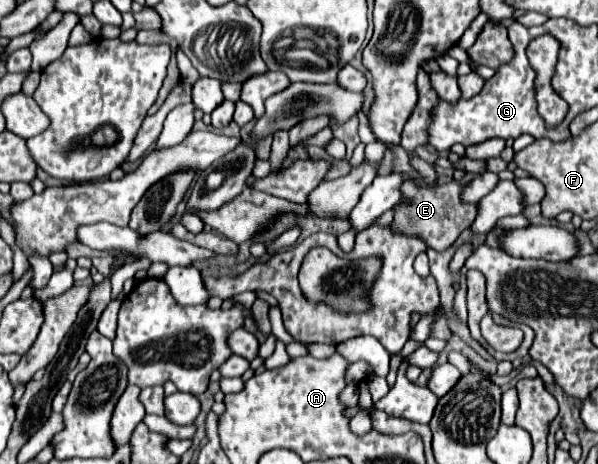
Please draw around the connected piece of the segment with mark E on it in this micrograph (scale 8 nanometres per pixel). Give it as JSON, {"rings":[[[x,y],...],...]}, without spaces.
{"rings":[[[405,180],[405,184],[401,184],[401,204],[395,208],[393,228],[397,232],[421,236],[437,252],[447,250],[477,216],[477,204],[465,204],[461,200],[465,184],[467,182],[449,182],[439,184],[437,188],[425,188],[419,186],[415,180]]]}

